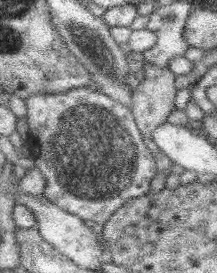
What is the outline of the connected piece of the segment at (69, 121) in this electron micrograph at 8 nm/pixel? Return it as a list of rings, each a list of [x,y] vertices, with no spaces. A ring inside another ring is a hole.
[[[81,87],[69,90],[65,93],[39,93],[35,94],[26,100],[28,105],[28,125],[30,126],[29,138],[31,141],[31,156],[35,161],[35,165],[41,170],[41,173],[46,179],[46,190],[44,196],[51,202],[58,204],[63,210],[75,214],[75,216],[83,217],[83,220],[92,220],[95,223],[105,225],[109,222],[111,216],[127,204],[127,200],[139,199],[148,193],[151,193],[151,182],[158,174],[158,165],[156,164],[154,153],[147,147],[144,135],[141,129],[138,128],[138,122],[134,118],[134,113],[131,109],[114,97],[109,96],[101,90],[91,90],[91,87]]]

